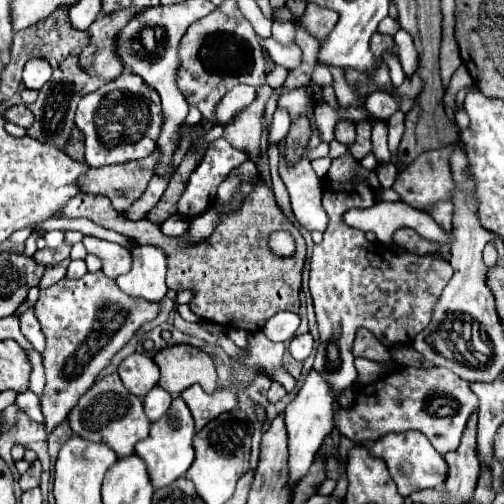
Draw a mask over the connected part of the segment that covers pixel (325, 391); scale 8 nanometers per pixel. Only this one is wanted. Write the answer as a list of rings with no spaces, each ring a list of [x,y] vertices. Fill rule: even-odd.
[[[311,370],[297,392],[297,396],[289,402],[285,410],[285,424],[287,424],[287,434],[289,434],[289,470],[291,470],[291,484],[301,480],[307,472],[309,466],[313,464],[315,452],[319,450],[321,442],[325,436],[331,434],[333,426],[333,390],[331,384],[317,372]]]

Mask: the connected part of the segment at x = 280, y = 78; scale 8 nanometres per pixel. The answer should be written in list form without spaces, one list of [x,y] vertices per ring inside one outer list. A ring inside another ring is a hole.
[[[277,66],[275,68],[275,72],[271,72],[269,76],[267,76],[267,84],[271,86],[271,88],[277,88],[277,86],[281,86],[283,82],[285,82],[285,78],[287,78],[287,70],[285,68],[281,68],[281,66]]]

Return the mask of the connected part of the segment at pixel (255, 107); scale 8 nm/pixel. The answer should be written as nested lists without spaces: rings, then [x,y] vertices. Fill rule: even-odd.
[[[263,86],[259,90],[257,98],[253,100],[253,104],[249,108],[245,108],[241,114],[237,114],[229,126],[225,126],[225,140],[231,142],[235,148],[245,150],[249,154],[249,158],[255,162],[261,156],[261,148],[259,148],[261,134],[263,134],[261,114],[263,114],[263,108],[265,108],[269,96],[271,96],[271,88]]]

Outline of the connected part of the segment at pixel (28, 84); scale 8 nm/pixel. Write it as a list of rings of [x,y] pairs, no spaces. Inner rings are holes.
[[[33,58],[25,64],[23,70],[23,84],[29,90],[41,90],[45,82],[51,78],[51,66],[43,58]]]

